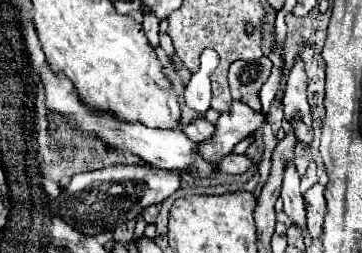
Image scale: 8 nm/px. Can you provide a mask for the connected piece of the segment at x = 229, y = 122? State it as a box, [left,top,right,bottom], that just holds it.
[198,101,266,163]

